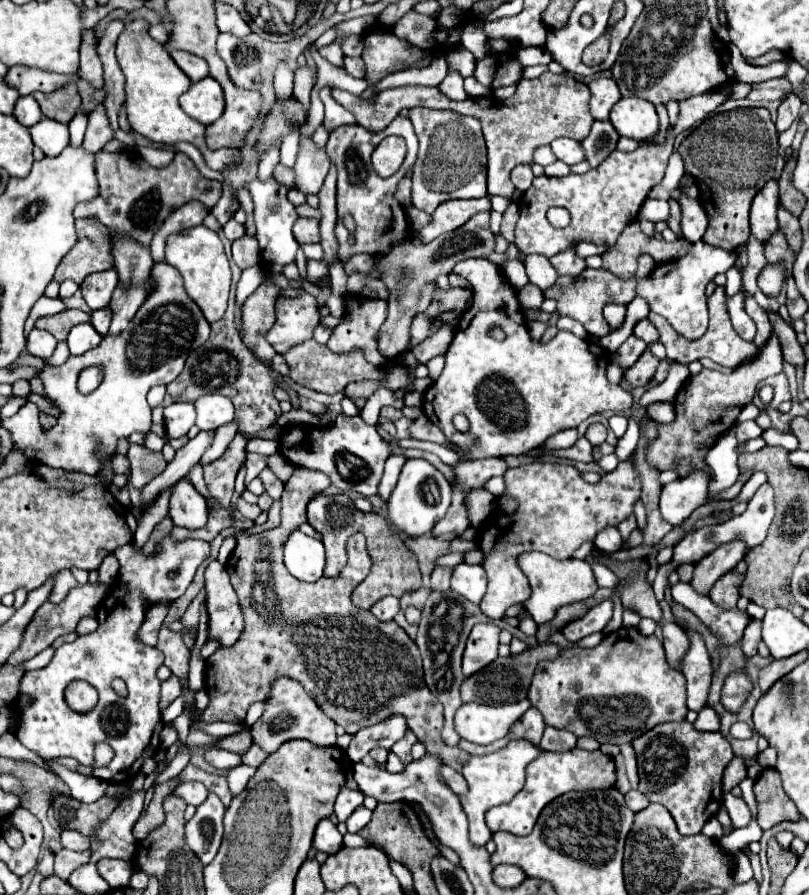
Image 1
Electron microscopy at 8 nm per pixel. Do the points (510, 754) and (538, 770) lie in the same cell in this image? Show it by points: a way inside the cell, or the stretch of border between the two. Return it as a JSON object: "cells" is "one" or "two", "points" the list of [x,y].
{"cells":"two","points":[[493,807],[511,802],[514,796],[520,790],[523,790],[526,766],[530,765],[532,760],[535,760],[540,755],[541,750]]}

